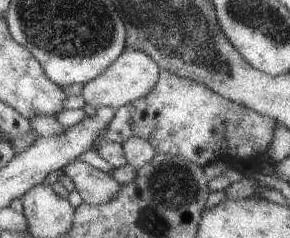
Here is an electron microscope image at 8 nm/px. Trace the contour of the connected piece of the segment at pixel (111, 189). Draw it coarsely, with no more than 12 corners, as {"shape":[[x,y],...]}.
{"shape":[[84,162],[64,173],[73,178],[83,203],[115,200],[123,185]]}

